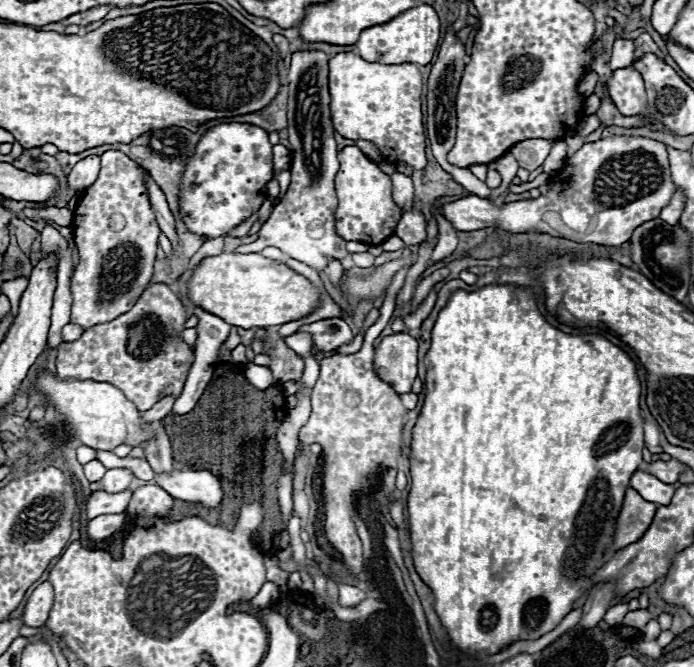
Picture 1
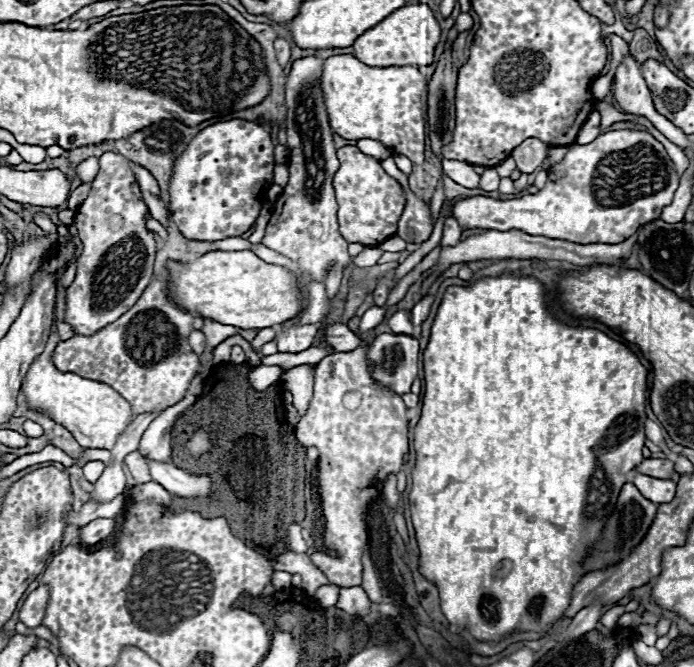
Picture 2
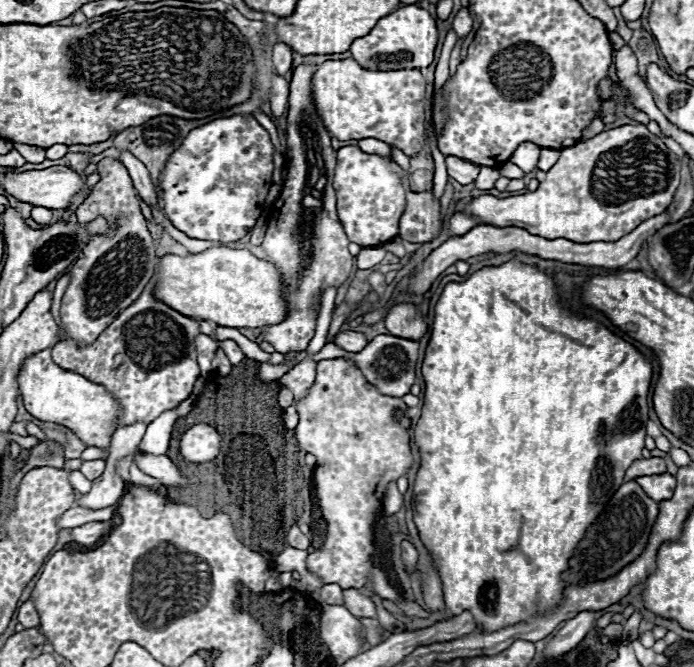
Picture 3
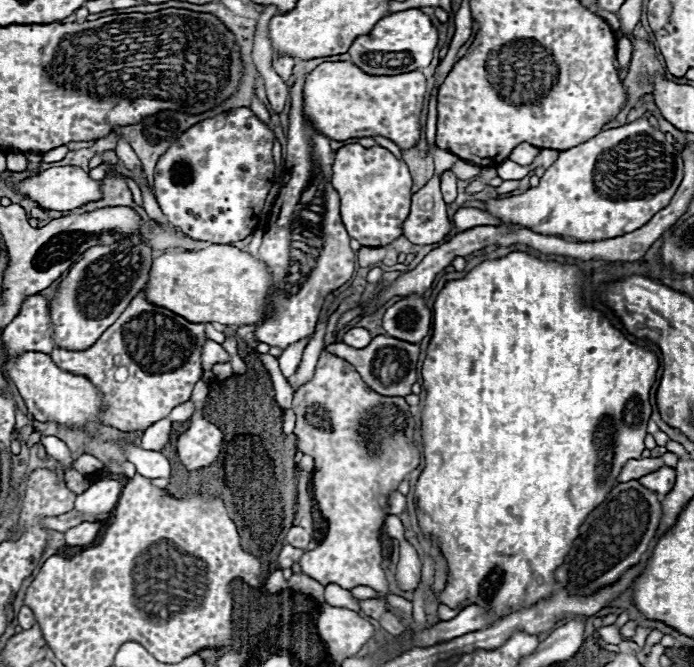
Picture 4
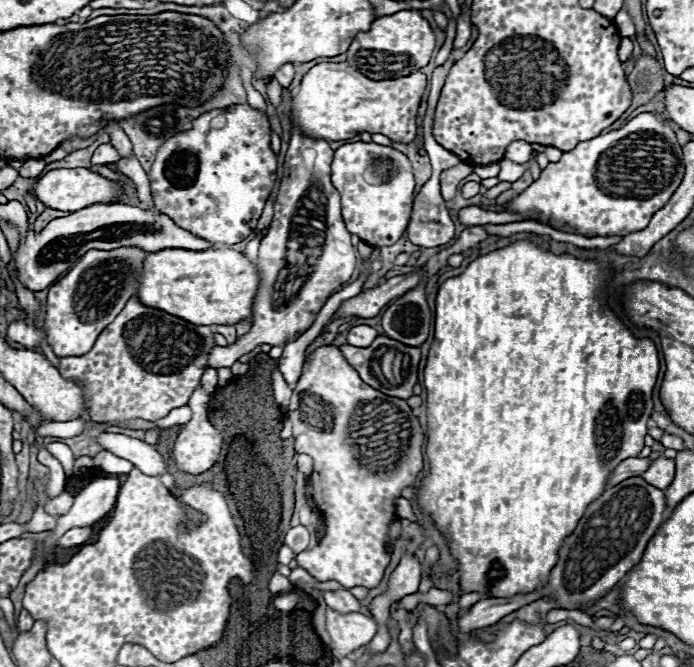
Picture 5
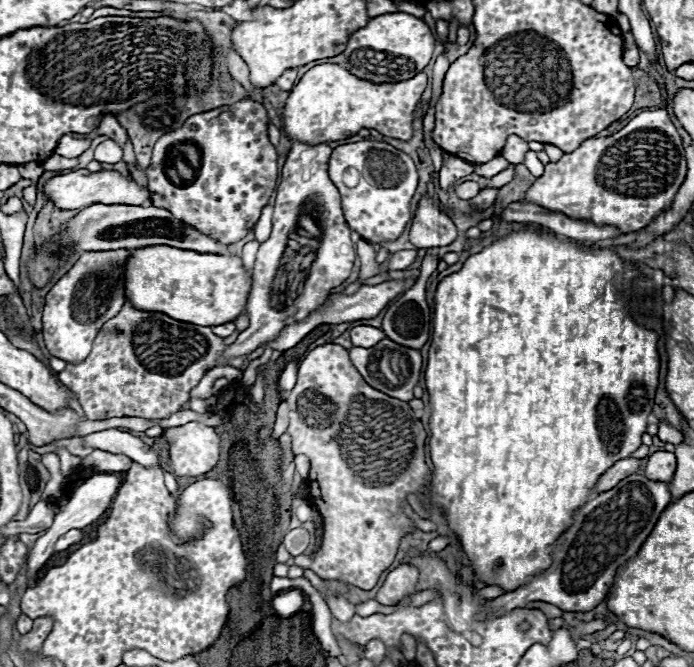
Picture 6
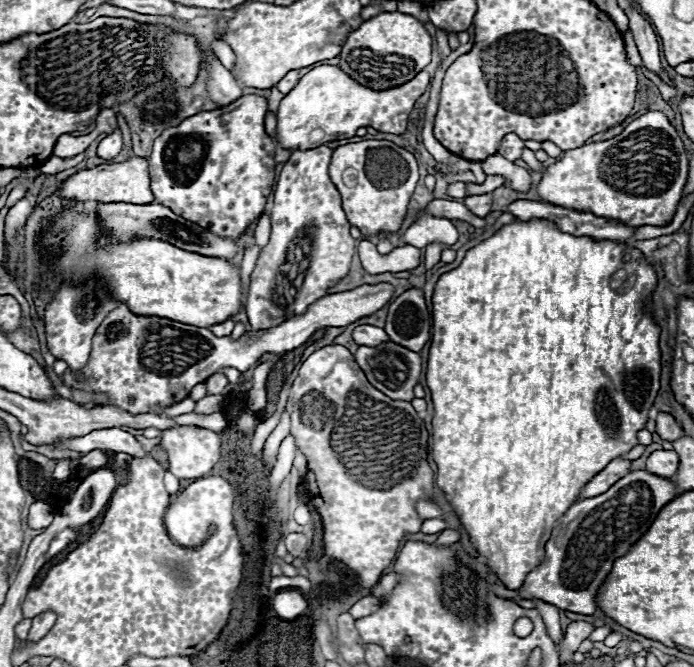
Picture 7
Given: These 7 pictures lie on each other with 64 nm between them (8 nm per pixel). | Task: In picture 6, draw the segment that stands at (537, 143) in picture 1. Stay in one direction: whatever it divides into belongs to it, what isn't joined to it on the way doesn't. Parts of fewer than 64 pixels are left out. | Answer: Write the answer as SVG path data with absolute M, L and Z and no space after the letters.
M508 136L506 138L506 144L502 148L502 156L510 162L510 164L520 164L524 162L524 154L528 152L528 142L526 140L520 140L518 136Z

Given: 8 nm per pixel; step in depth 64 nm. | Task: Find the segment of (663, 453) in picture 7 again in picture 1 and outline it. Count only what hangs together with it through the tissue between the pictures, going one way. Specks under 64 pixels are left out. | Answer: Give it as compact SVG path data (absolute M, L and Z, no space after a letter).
M640 470L632 474L630 486L636 488L644 500L660 504L660 506L668 504L668 500L672 500L672 496L674 496L672 484L666 484L666 482L658 480L656 476L652 476L648 472L640 472Z

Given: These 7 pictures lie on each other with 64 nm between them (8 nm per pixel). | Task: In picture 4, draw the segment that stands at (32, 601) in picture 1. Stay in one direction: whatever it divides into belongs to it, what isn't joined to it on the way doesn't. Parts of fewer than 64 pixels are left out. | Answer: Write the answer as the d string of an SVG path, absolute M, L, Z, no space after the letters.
M22 606L16 618L18 618L18 626L22 630L28 630L28 628L32 628L36 624L36 618L34 618L34 614L32 614L32 610L28 606Z

